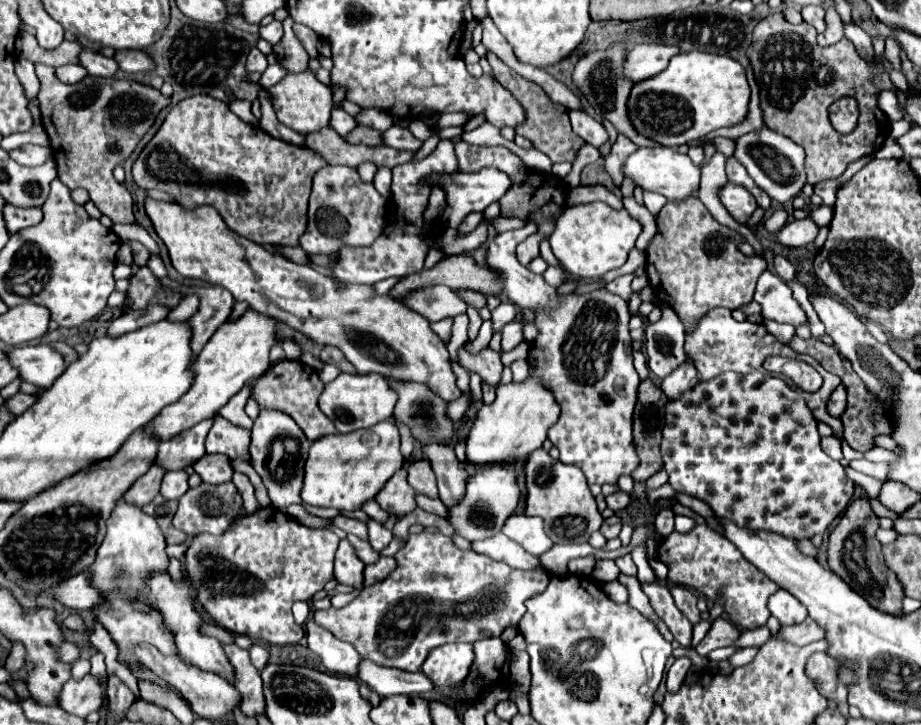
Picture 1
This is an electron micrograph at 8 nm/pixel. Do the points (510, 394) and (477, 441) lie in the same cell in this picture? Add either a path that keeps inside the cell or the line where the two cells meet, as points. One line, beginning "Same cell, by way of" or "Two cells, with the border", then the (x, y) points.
Same cell, by way of (500, 407)

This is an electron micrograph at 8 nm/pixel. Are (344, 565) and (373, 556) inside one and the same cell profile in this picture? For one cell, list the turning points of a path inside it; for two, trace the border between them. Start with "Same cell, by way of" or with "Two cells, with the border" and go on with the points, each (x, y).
Two cells, with the border (347, 539), (351, 546), (355, 549), (355, 554), (365, 564), (365, 566)

